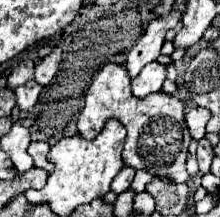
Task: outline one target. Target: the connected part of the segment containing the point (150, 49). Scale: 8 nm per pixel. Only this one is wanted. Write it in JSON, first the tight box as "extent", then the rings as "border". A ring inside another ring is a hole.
{"extent":[125,18,173,78],"border":[[[155,18],[155,20],[149,22],[143,38],[127,54],[125,68],[127,68],[129,78],[135,78],[145,64],[157,60],[157,56],[161,54],[161,46],[165,42],[165,34],[167,34],[167,30],[171,26],[173,24],[171,22],[163,22],[163,18]]]}

